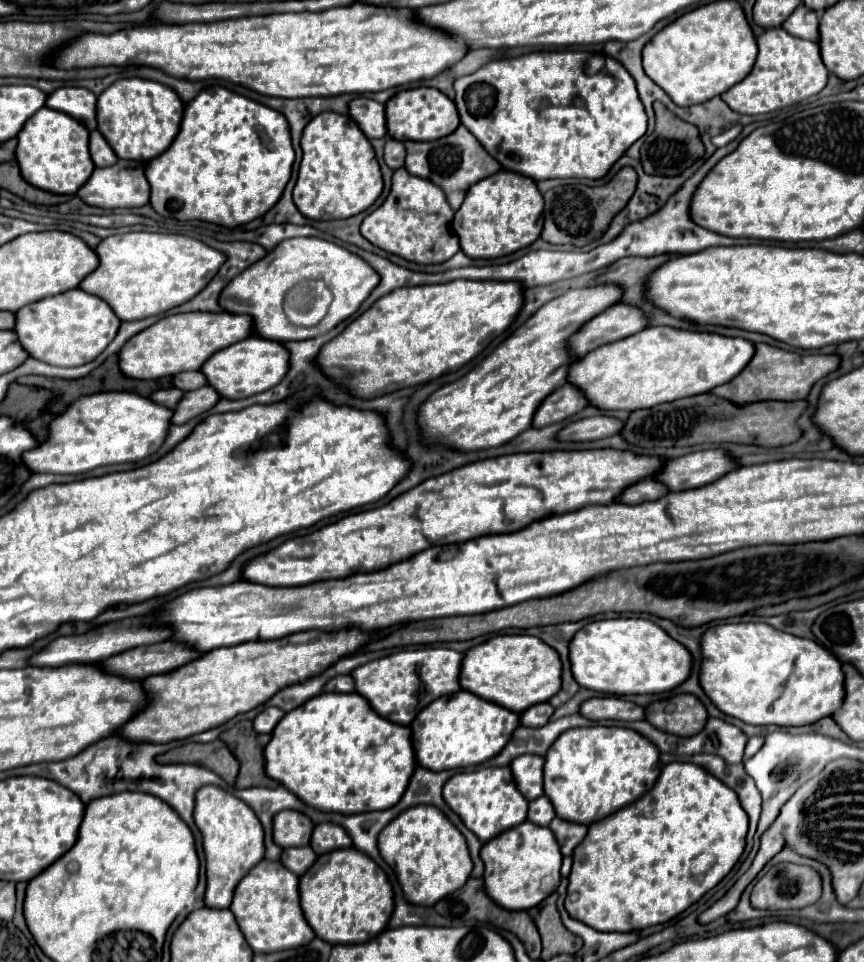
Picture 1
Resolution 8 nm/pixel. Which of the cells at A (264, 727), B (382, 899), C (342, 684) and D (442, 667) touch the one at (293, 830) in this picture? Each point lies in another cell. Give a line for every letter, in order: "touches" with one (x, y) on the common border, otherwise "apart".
A: apart
B: apart
C: apart
D: apart

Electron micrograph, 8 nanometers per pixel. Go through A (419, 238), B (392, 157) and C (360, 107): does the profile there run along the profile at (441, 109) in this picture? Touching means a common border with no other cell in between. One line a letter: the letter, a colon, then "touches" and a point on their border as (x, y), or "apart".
A: apart
B: touches (395, 139)
C: touches (385, 120)

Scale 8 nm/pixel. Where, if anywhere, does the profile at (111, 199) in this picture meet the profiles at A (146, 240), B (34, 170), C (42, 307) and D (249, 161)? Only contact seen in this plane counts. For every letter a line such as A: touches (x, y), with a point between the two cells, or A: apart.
A: apart
B: touches (85, 180)
C: apart
D: touches (148, 182)

